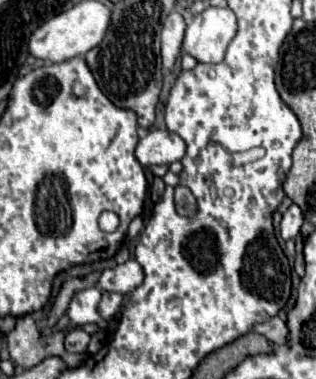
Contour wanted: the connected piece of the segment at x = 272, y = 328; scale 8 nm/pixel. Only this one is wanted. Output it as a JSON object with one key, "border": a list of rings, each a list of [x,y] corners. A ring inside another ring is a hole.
{"border":[[[272,316],[272,318],[268,318],[268,322],[258,322],[254,326],[254,332],[266,336],[272,344],[282,344],[286,340],[288,328],[286,328],[286,322],[282,318]]]}

